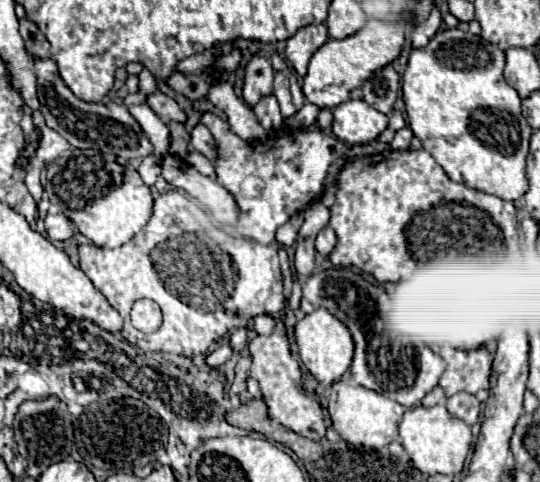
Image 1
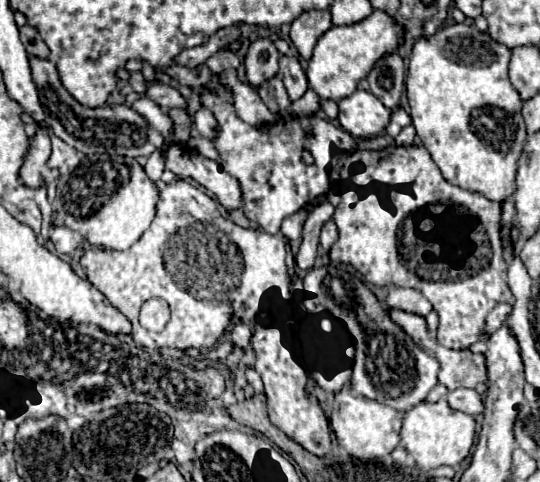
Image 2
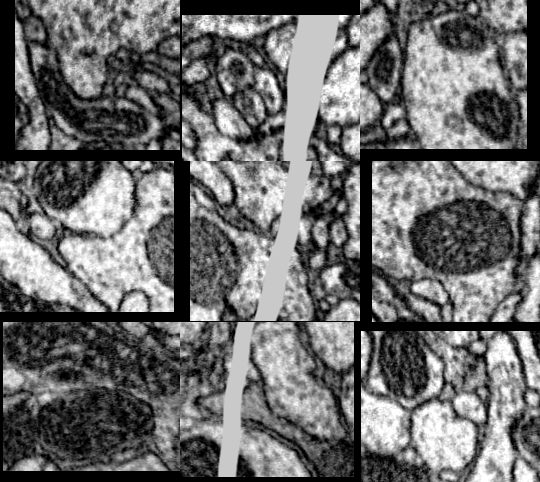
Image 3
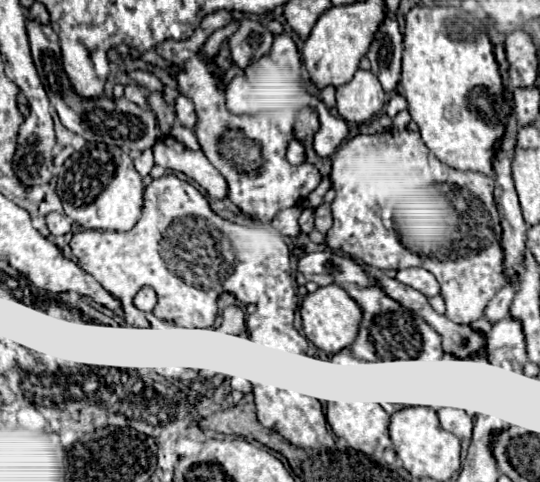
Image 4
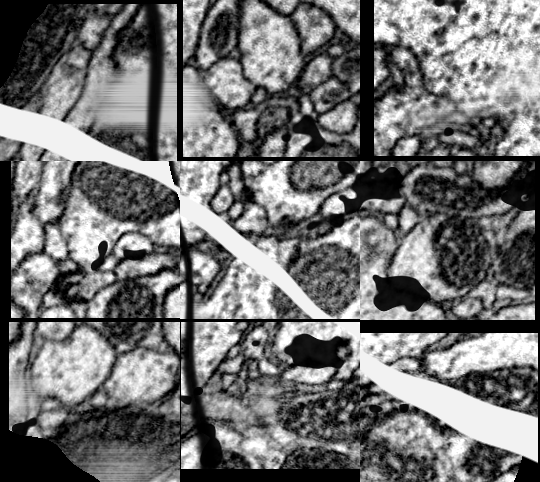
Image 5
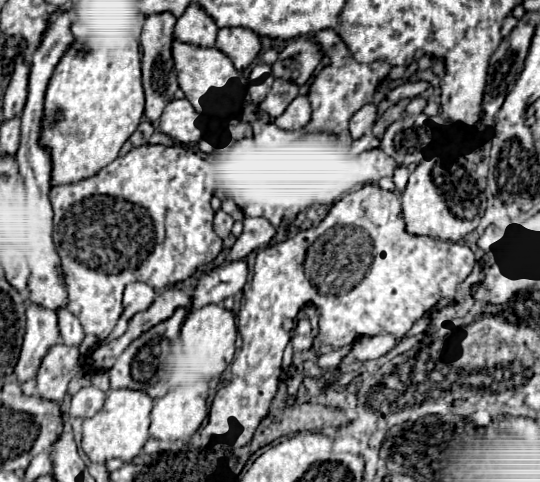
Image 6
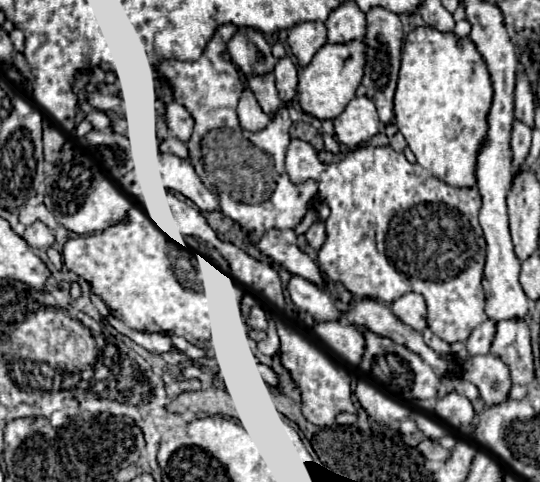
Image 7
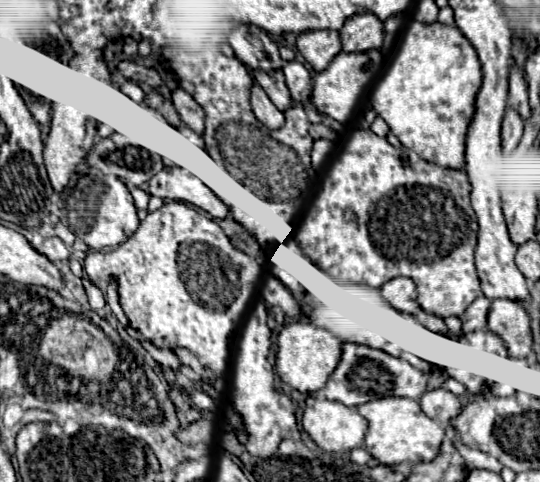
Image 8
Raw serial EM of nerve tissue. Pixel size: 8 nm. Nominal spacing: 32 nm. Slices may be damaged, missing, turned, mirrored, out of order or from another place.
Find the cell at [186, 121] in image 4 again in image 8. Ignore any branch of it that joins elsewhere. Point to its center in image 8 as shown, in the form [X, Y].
[190, 112]

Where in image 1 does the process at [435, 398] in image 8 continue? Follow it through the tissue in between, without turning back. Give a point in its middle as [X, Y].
[462, 406]

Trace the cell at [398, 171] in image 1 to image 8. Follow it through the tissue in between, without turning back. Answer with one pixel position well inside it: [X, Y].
[369, 217]

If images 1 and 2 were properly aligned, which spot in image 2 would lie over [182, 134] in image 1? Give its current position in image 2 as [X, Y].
[189, 121]

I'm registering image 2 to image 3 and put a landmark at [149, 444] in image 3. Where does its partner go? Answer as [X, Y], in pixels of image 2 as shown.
[168, 458]

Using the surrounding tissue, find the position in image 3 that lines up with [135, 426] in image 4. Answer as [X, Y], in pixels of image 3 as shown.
[125, 393]

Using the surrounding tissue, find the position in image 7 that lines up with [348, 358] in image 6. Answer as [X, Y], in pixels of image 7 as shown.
[180, 352]

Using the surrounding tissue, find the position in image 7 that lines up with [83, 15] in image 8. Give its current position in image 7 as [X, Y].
[51, 44]

